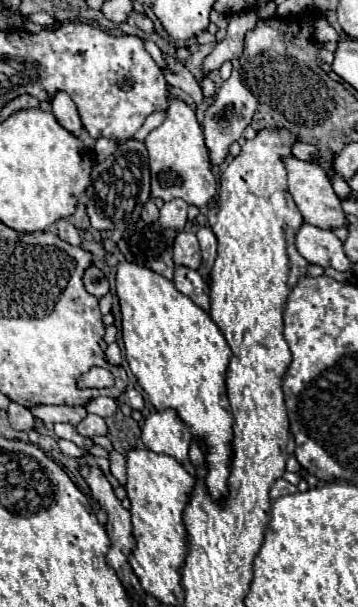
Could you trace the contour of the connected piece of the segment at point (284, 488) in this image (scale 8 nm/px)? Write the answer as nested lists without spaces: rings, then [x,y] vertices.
[[[278,479],[274,485],[272,485],[272,489],[270,489],[270,499],[274,501],[274,499],[278,499],[278,497],[284,497],[284,495],[290,495],[290,493],[296,493],[298,489],[292,485],[292,483],[288,483],[288,481],[284,481],[284,479]]]

